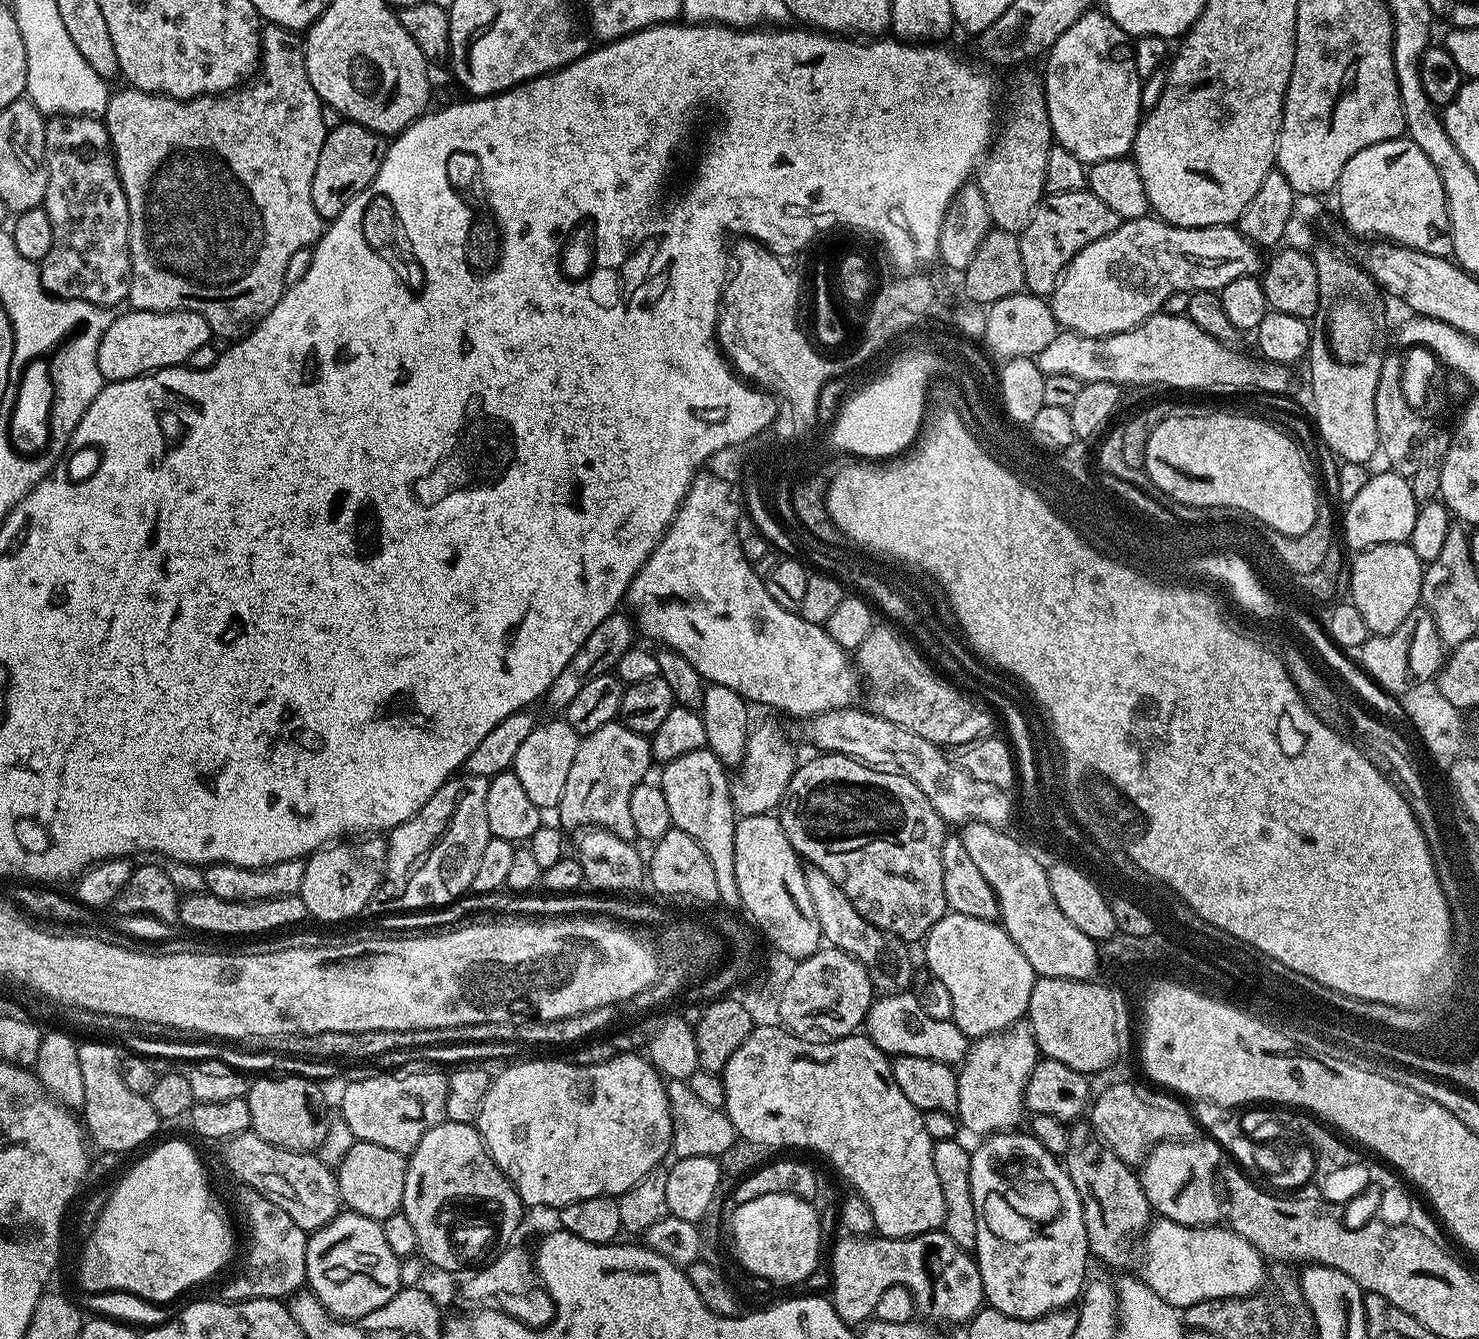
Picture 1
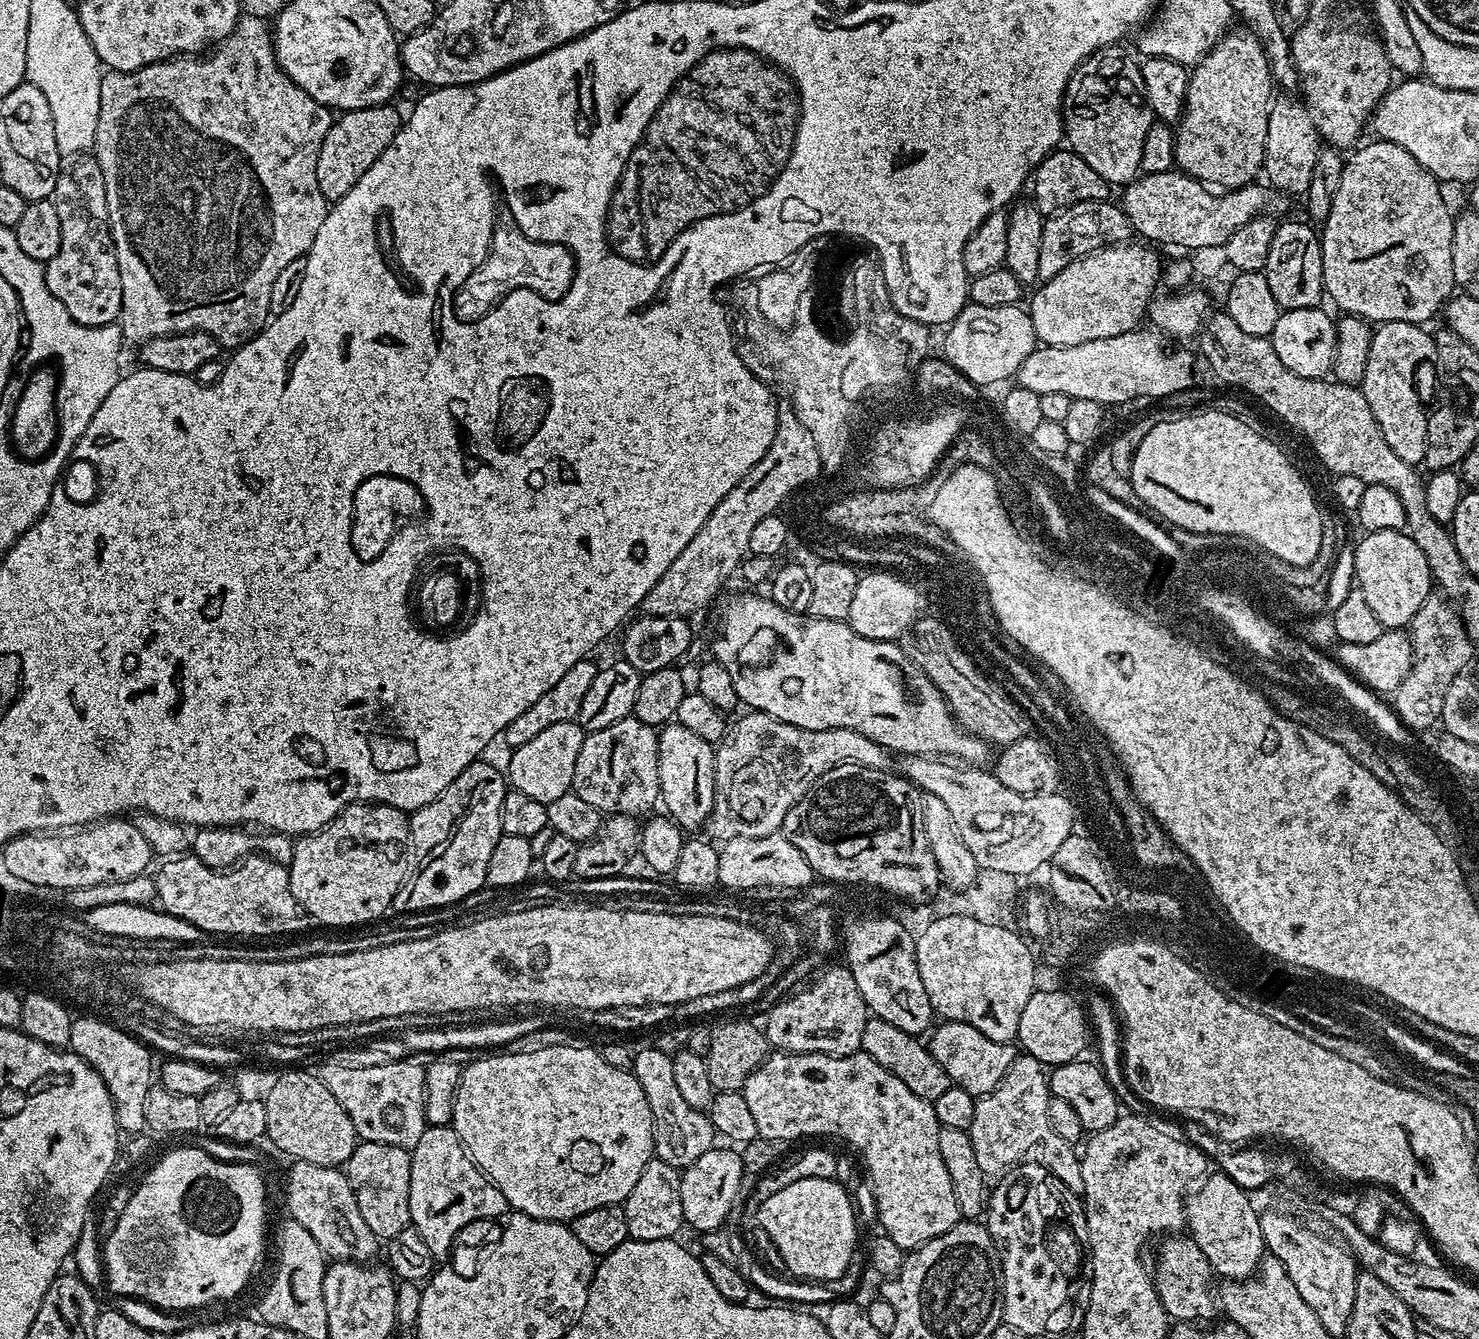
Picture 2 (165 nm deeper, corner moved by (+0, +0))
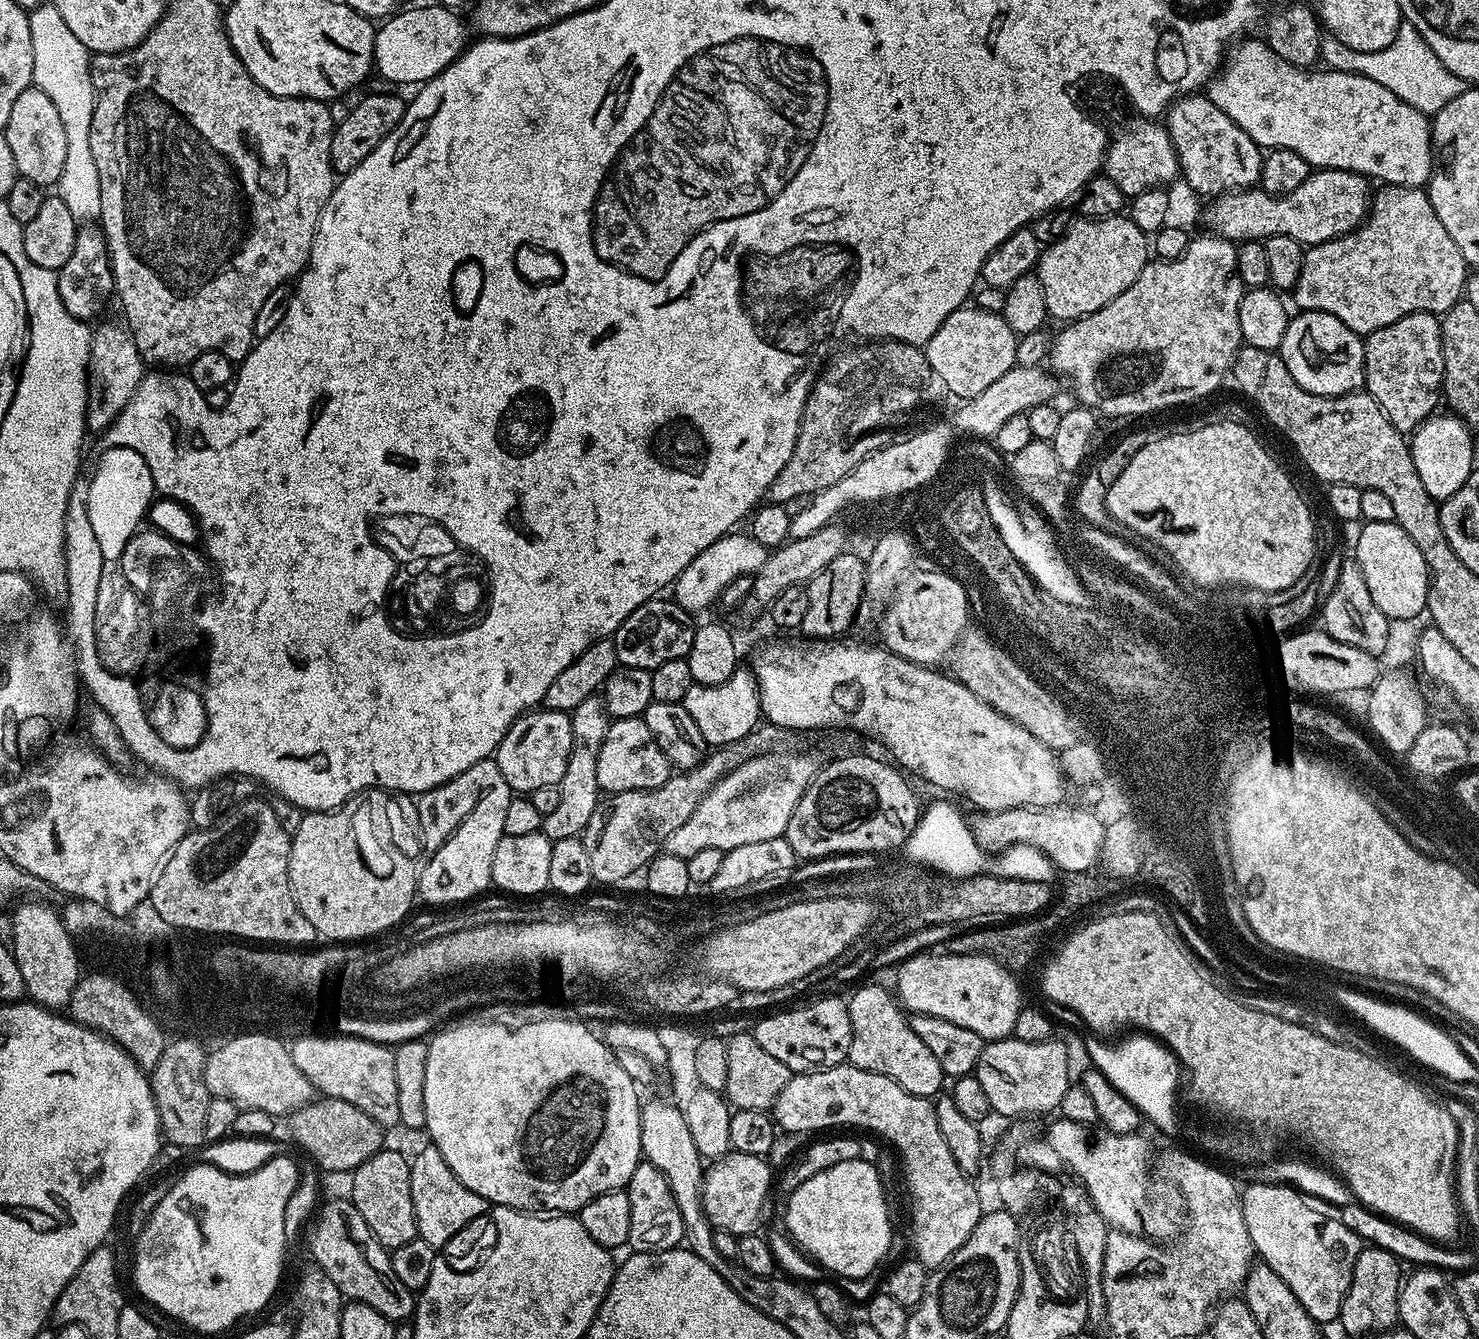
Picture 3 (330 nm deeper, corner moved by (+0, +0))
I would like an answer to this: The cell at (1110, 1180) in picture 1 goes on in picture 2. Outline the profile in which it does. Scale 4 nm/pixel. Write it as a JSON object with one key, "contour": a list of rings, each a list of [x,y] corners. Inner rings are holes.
{"contour":[[[1180,1234],[1165,1235],[1160,1242],[1156,1268],[1154,1264],[1154,1279],[1156,1293],[1169,1317],[1176,1322],[1211,1321],[1213,1319],[1211,1316],[1218,1312],[1218,1300],[1214,1295],[1214,1284],[1212,1288],[1214,1273],[1206,1254],[1198,1250],[1198,1246],[1191,1238],[1185,1238]]]}

